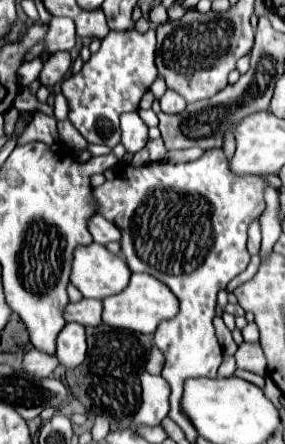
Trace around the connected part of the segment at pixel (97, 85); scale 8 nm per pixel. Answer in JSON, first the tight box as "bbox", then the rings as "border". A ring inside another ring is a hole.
{"bbox":[62,30,156,146],"border":[[[110,30],[102,40],[100,50],[82,66],[82,70],[62,82],[62,94],[68,100],[68,120],[90,142],[116,146],[120,142],[120,114],[138,110],[140,98],[156,80],[156,30],[146,34],[136,30]]]}

